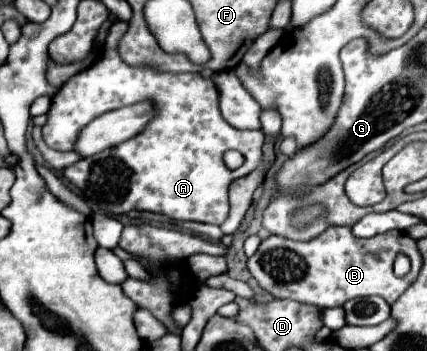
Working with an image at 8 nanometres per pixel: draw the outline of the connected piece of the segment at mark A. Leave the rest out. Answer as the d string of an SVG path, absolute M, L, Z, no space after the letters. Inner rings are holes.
M116 21L112 25L108 37L106 37L102 59L96 65L76 73L70 81L66 81L60 87L60 91L52 99L52 105L48 111L48 121L42 129L44 141L52 149L72 151L80 131L92 119L96 119L98 115L112 111L116 107L132 105L132 103L144 101L148 97L156 103L158 113L150 121L150 125L144 129L144 133L132 137L130 141L116 145L114 149L102 151L96 157L86 157L86 159L82 159L70 167L66 167L62 171L64 177L72 185L76 185L88 199L98 203L98 207L108 215L124 215L124 213L130 213L132 209L138 209L138 211L164 213L172 219L182 219L182 221L200 221L200 223L222 225L228 217L228 211L230 211L230 205L228 205L230 183L234 179L246 177L248 173L252 173L260 165L264 133L262 131L232 129L232 125L228 125L224 121L224 117L220 115L220 109L218 109L218 89L216 89L212 79L204 79L198 73L158 73L154 69L126 65L118 55L118 43L120 43L122 35L126 33L126 29L128 29L128 23ZM228 149L240 151L246 159L246 163L236 171L230 171L222 161L222 155Z

